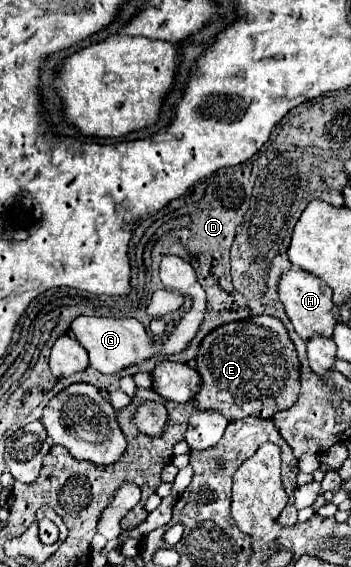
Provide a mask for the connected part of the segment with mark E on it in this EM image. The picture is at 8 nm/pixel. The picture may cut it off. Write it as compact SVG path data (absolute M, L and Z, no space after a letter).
M255 316L243 322L231 322L213 330L199 348L197 370L203 378L203 388L197 394L199 408L211 408L221 412L227 420L239 420L247 416L273 418L275 412L289 410L299 396L299 360L293 342L279 318Z

